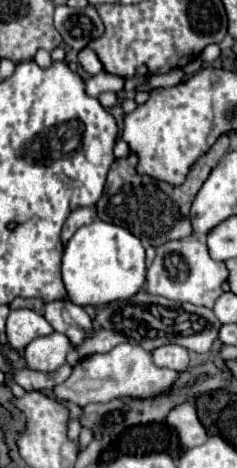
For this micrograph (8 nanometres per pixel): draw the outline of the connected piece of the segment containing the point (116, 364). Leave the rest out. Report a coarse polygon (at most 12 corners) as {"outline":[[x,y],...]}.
{"outline":[[121,343],[53,393],[79,407],[169,391],[177,371]]}

